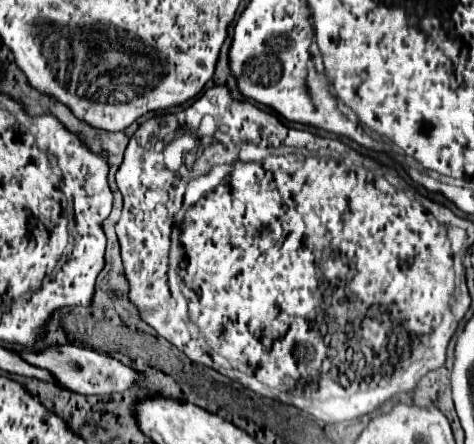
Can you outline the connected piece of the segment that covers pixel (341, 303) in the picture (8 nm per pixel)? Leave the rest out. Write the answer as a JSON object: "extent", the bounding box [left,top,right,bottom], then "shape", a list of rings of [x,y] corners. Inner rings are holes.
{"extent":[116,87,454,423],"shape":[[[212,87],[212,89],[208,89],[208,91],[206,91],[206,93],[204,93],[204,95],[202,95],[202,97],[200,97],[200,99],[196,99],[196,101],[194,101],[194,103],[192,103],[192,105],[188,105],[188,107],[186,107],[186,109],[184,109],[184,111],[180,111],[180,113],[172,113],[172,115],[162,115],[162,117],[152,117],[152,119],[148,119],[148,121],[144,121],[144,123],[142,123],[142,127],[140,127],[140,129],[138,129],[138,131],[136,131],[136,133],[134,133],[134,137],[132,137],[132,139],[130,139],[130,143],[128,143],[128,147],[126,147],[126,153],[124,153],[124,161],[122,161],[122,165],[120,165],[120,169],[118,169],[118,173],[116,173],[116,183],[118,183],[118,187],[120,187],[120,191],[122,191],[122,195],[124,195],[124,209],[122,209],[122,215],[120,215],[120,221],[118,221],[118,223],[116,223],[116,235],[118,235],[118,241],[120,241],[120,249],[122,249],[122,261],[124,261],[124,269],[126,269],[126,277],[128,277],[128,281],[130,281],[130,301],[134,301],[134,305],[138,305],[138,311],[140,311],[140,317],[142,317],[142,319],[144,319],[144,321],[146,321],[146,323],[148,323],[148,325],[150,325],[150,327],[154,327],[154,331],[156,331],[156,333],[158,333],[158,335],[162,335],[162,337],[164,337],[164,339],[166,339],[166,341],[170,341],[170,343],[172,343],[172,345],[174,345],[174,347],[178,347],[178,349],[180,349],[180,351],[182,351],[182,353],[184,353],[184,355],[186,355],[186,357],[190,357],[190,359],[192,359],[192,361],[196,361],[196,363],[202,363],[202,365],[206,365],[206,367],[212,367],[212,369],[216,369],[216,371],[218,371],[218,373],[222,373],[222,375],[226,375],[226,377],[230,377],[230,379],[236,379],[236,381],[240,381],[240,383],[242,383],[242,385],[244,385],[244,387],[248,387],[248,389],[252,389],[252,391],[256,391],[256,393],[258,393],[258,395],[264,395],[264,397],[272,397],[272,399],[278,399],[278,401],[282,401],[282,403],[290,403],[290,405],[294,405],[294,407],[298,407],[298,409],[304,409],[304,411],[308,411],[308,413],[310,413],[310,415],[312,415],[312,417],[314,417],[314,419],[320,419],[320,421],[326,421],[326,423],[336,423],[336,421],[348,421],[348,419],[356,419],[356,417],[362,417],[362,415],[366,415],[366,413],[372,413],[372,411],[374,411],[374,409],[378,409],[378,407],[380,407],[380,405],[382,405],[382,403],[384,403],[384,401],[386,401],[386,399],[390,399],[390,397],[394,397],[394,395],[396,395],[396,393],[400,393],[400,391],[404,391],[404,389],[406,389],[406,391],[412,391],[412,389],[414,389],[414,387],[416,387],[416,383],[418,383],[418,379],[420,379],[420,377],[422,377],[422,375],[426,375],[426,373],[428,373],[428,371],[432,371],[432,369],[438,369],[438,367],[442,367],[442,365],[444,365],[444,359],[446,359],[446,345],[448,345],[448,341],[450,341],[450,337],[452,337],[452,335],[446,335],[446,333],[436,333],[436,329],[438,329],[438,323],[440,323],[440,317],[442,317],[442,313],[444,313],[444,311],[448,311],[448,309],[450,309],[450,303],[452,303],[452,293],[454,293],[454,271],[452,271],[452,251],[450,251],[450,243],[448,243],[448,235],[446,235],[446,233],[448,233],[448,231],[446,231],[446,227],[444,227],[444,225],[442,225],[442,223],[438,223],[438,221],[436,221],[436,219],[434,219],[434,217],[432,217],[432,213],[430,213],[430,211],[428,211],[428,209],[422,209],[422,205],[420,205],[420,203],[418,203],[418,201],[420,201],[420,199],[418,199],[418,193],[416,193],[416,191],[414,191],[414,189],[412,189],[412,187],[408,187],[408,191],[406,191],[406,195],[408,195],[408,197],[410,197],[410,199],[408,199],[408,197],[406,197],[406,195],[404,195],[404,193],[402,193],[402,191],[398,191],[398,189],[396,189],[396,187],[392,187],[392,185],[390,185],[390,183],[388,183],[388,181],[386,181],[386,179],[384,179],[384,173],[386,173],[386,169],[382,169],[382,167],[380,167],[380,165],[378,165],[378,163],[376,163],[376,161],[372,161],[372,159],[368,159],[368,157],[360,157],[360,155],[358,155],[358,153],[356,153],[356,151],[352,151],[352,149],[350,149],[350,147],[342,147],[342,145],[340,145],[340,143],[338,143],[338,141],[332,141],[332,139],[320,139],[320,137],[316,137],[316,135],[310,135],[310,133],[308,133],[308,131],[296,131],[296,129],[288,129],[288,127],[284,127],[284,125],[282,125],[282,123],[280,123],[280,121],[278,121],[278,117],[276,117],[276,115],[272,115],[272,113],[264,113],[264,111],[260,111],[260,109],[258,109],[258,107],[254,107],[254,105],[252,105],[252,103],[248,103],[248,101],[236,101],[236,99],[232,99],[232,97],[230,97],[230,93],[228,93],[228,89],[226,89],[226,87]],[[204,115],[212,115],[212,117],[214,117],[214,119],[216,119],[216,121],[222,121],[222,127],[226,127],[226,133],[228,133],[228,135],[230,135],[230,132],[231,132],[231,133],[232,133],[232,132],[234,132],[234,137],[236,137],[236,139],[234,139],[234,141],[238,141],[238,137],[260,137],[260,139],[262,139],[262,141],[266,141],[266,139],[264,139],[264,137],[268,137],[268,139],[270,139],[270,145],[272,145],[272,147],[280,147],[280,145],[288,145],[288,148],[287,148],[287,152],[286,152],[286,153],[284,153],[284,152],[283,152],[283,153],[282,153],[282,152],[281,152],[281,153],[280,153],[280,152],[279,152],[279,150],[275,150],[275,152],[274,152],[274,149],[273,149],[273,148],[271,148],[271,147],[266,147],[266,148],[263,148],[263,147],[260,147],[260,146],[258,146],[258,145],[255,145],[255,144],[253,144],[253,143],[243,143],[243,144],[242,144],[242,146],[241,146],[241,148],[240,148],[240,155],[239,155],[239,158],[242,158],[242,160],[243,160],[243,161],[244,161],[244,162],[247,162],[247,163],[248,163],[248,162],[252,162],[252,161],[262,161],[262,160],[264,160],[264,163],[250,163],[250,165],[244,165],[244,163],[240,163],[240,161],[236,161],[236,163],[234,163],[234,173],[232,173],[232,175],[230,175],[230,177],[226,177],[226,176],[227,176],[227,175],[228,175],[228,174],[229,174],[229,173],[231,173],[231,172],[232,172],[232,171],[233,171],[233,167],[232,167],[232,165],[230,165],[230,164],[222,164],[222,165],[217,165],[217,166],[214,166],[214,167],[213,167],[213,168],[212,168],[212,169],[211,169],[211,170],[210,170],[210,172],[209,172],[209,173],[208,173],[208,174],[206,174],[206,175],[204,175],[204,176],[200,176],[200,177],[197,177],[197,178],[195,178],[195,179],[194,179],[194,171],[184,171],[184,169],[182,169],[182,171],[178,171],[178,173],[172,173],[172,171],[168,171],[168,169],[166,169],[166,165],[164,165],[164,157],[162,157],[162,153],[158,153],[158,151],[156,151],[156,141],[158,141],[158,131],[160,131],[160,129],[162,129],[162,127],[164,127],[164,125],[174,125],[174,123],[176,123],[176,125],[190,125],[190,127],[192,127],[192,129],[196,129],[196,127],[198,127],[198,125],[200,125],[200,121],[202,121],[202,117],[204,117]],[[320,149],[328,149],[328,151],[332,151],[332,153],[340,153],[340,155],[342,155],[342,157],[344,157],[344,159],[346,159],[346,163],[348,163],[348,165],[344,165],[344,163],[342,163],[342,161],[338,161],[338,159],[330,159],[330,157],[322,157],[322,159],[320,159],[320,157],[314,157],[314,155],[316,155],[316,153],[318,153],[318,151],[320,151]],[[182,201],[184,201],[184,204],[189,204],[189,203],[190,203],[190,202],[193,202],[193,205],[194,205],[194,204],[195,204],[195,203],[196,203],[196,202],[197,202],[197,201],[198,201],[198,203],[196,203],[196,205],[194,205],[194,207],[192,207],[192,209],[190,209],[190,211],[186,211],[186,215],[184,215],[184,219],[182,219],[182,221],[180,221],[180,227],[178,227],[178,231],[180,231],[180,237],[178,237],[178,240],[177,240],[177,239],[176,239],[176,238],[175,238],[175,237],[174,237],[174,238],[173,238],[173,239],[172,239],[172,241],[171,241],[171,242],[172,242],[172,245],[171,245],[171,247],[170,247],[170,231],[172,231],[172,227],[174,227],[174,223],[176,223],[176,213],[178,213],[178,211],[180,211],[180,207],[182,207]]]}

